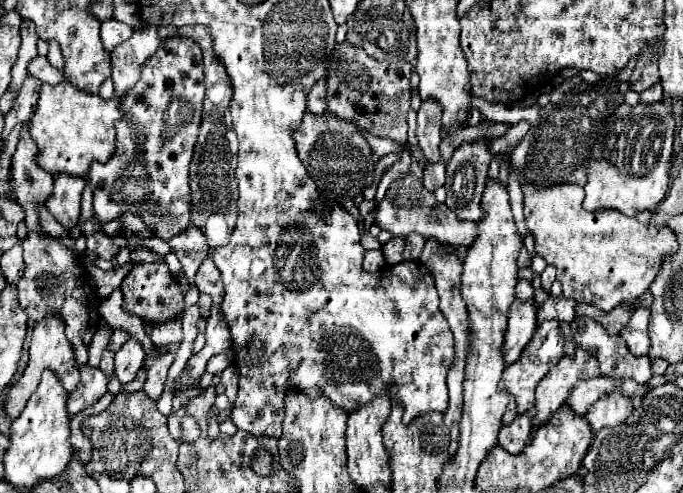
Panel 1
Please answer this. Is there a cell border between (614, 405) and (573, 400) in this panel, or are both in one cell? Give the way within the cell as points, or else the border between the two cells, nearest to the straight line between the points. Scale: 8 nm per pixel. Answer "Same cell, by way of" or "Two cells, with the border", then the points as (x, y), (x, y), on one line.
Two cells, with the border (585, 415), (592, 405), (595, 405), (603, 398), (607, 398), (612, 391), (615, 391), (618, 385)

